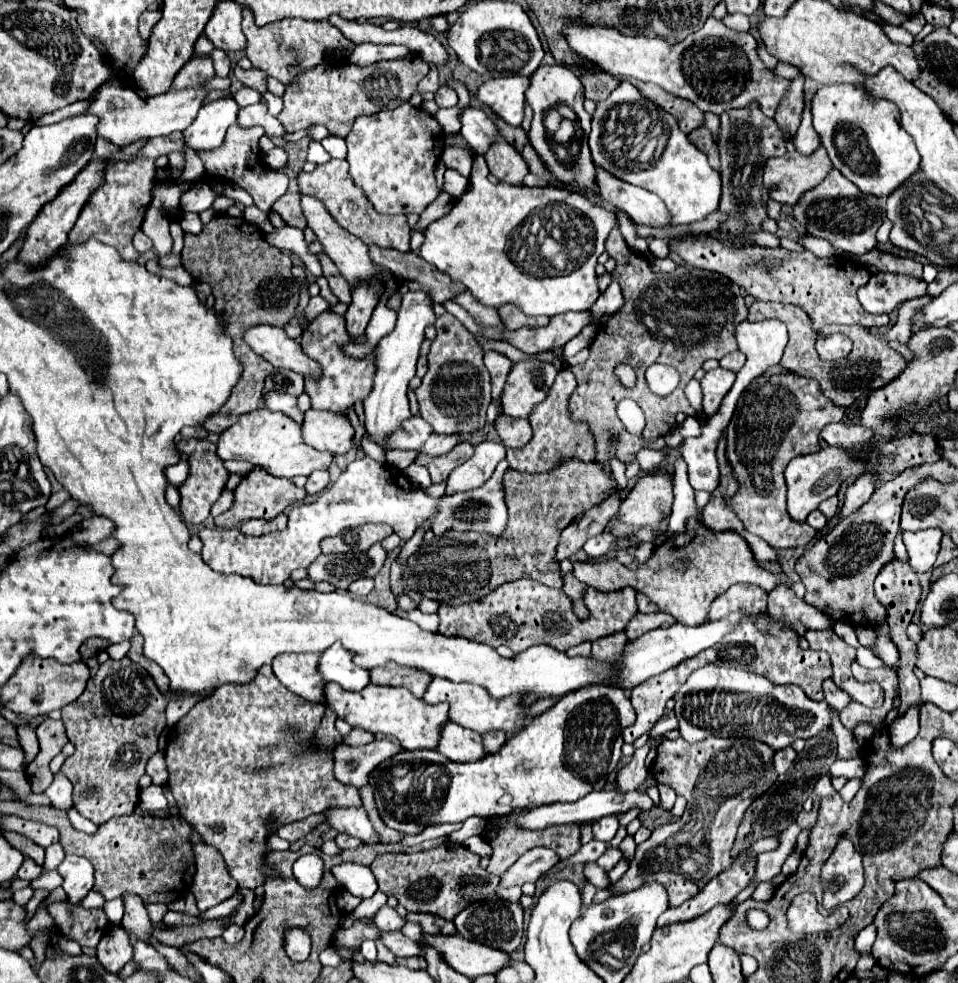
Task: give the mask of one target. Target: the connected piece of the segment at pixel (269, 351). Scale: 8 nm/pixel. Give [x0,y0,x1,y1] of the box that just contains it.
[244,326,322,378]

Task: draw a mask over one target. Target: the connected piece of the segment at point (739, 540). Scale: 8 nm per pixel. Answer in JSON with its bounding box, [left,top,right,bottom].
[572,514,782,626]

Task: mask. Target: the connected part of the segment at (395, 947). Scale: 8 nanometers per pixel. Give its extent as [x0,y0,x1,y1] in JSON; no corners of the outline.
[380,932,422,956]

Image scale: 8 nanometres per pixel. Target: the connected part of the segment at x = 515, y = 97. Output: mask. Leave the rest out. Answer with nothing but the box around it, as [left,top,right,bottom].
[476,76,530,126]

